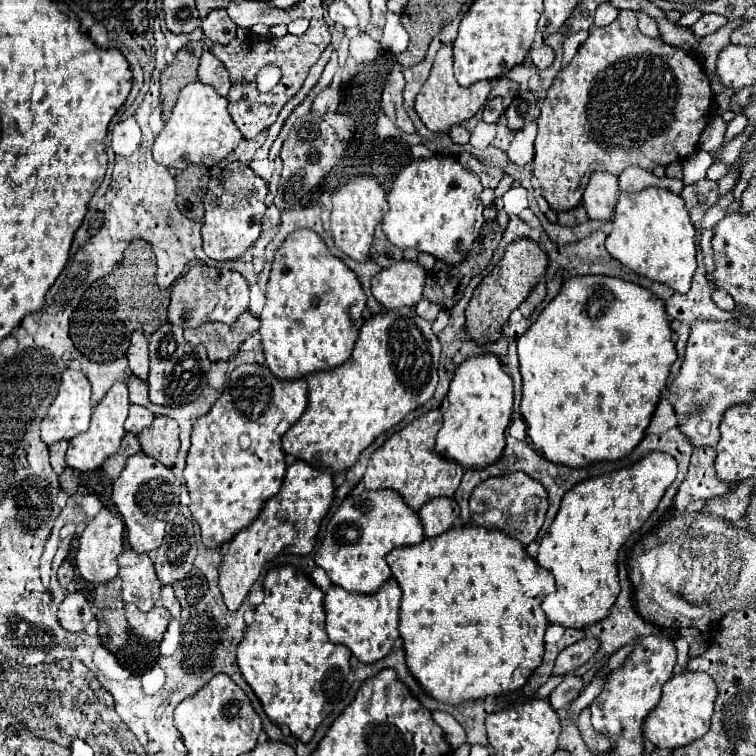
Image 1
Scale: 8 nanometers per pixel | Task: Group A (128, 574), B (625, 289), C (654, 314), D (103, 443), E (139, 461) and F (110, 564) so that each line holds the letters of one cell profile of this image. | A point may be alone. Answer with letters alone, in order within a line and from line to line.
A
B C
D
E
F

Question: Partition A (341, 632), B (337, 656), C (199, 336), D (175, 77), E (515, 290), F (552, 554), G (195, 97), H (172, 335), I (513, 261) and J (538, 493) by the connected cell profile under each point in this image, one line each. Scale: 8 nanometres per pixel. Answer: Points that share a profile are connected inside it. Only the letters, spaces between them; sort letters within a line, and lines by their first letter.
A
B
C
D
E I
F
G
H
J

